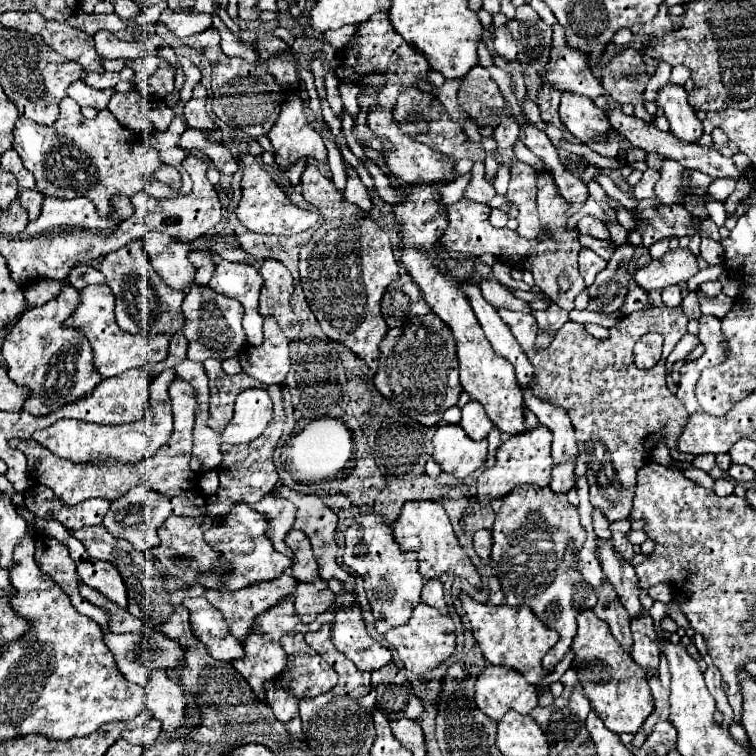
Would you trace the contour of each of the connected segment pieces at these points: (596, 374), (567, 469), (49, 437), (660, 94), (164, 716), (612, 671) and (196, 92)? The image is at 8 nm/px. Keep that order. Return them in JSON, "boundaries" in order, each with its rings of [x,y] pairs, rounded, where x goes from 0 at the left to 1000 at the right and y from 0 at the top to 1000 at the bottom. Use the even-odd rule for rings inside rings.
{"boundaries":[[[[861,385],[861,398],[864,406],[858,411],[835,414],[819,422],[816,430],[808,433],[808,440],[800,451],[779,443],[774,430],[750,425],[734,440],[734,448],[724,462],[708,459],[710,425],[705,422],[705,417],[671,409],[660,411],[663,422],[676,433],[681,448],[708,485],[708,520],[713,525],[734,530],[753,544],[766,581],[763,591],[774,599],[774,604],[779,604],[776,636],[782,649],[782,668],[792,671],[806,689],[832,684],[843,623],[853,615],[872,586],[880,586],[885,597],[896,594],[896,581],[909,557],[909,541],[885,517],[877,496],[882,470],[909,440],[909,419],[901,406],[877,403],[874,385]],[[858,438],[880,443],[880,456],[874,478],[861,488],[858,496],[848,496],[848,491],[837,483],[837,456],[848,443]],[[784,581],[811,581],[811,586],[803,589],[800,583]],[[798,591],[806,594],[803,602],[798,599]]],[[[753,607],[753,610],[747,610],[747,612],[739,612],[739,615],[734,615],[731,618],[731,623],[729,623],[729,647],[731,649],[753,649],[755,644],[758,644],[758,620],[761,620],[761,610],[758,607]]],[[[221,488],[210,493],[202,504],[202,522],[197,541],[187,557],[179,560],[165,560],[165,562],[126,562],[126,560],[110,560],[99,554],[81,554],[73,557],[67,565],[46,570],[44,581],[60,589],[67,599],[99,610],[99,612],[142,612],[152,607],[155,612],[163,615],[176,615],[197,602],[208,599],[229,573],[229,546],[226,546],[226,528],[224,528],[224,509],[231,504],[231,491]]],[[[882,110],[869,120],[869,142],[877,144],[888,176],[896,184],[906,187],[922,187],[930,179],[930,165],[919,155],[919,144],[909,136],[909,120],[901,112]]],[[[202,885],[197,890],[197,906],[192,911],[192,935],[202,943],[216,962],[239,962],[245,956],[242,909],[224,898],[218,885]]],[[[774,806],[763,816],[766,835],[758,845],[758,864],[761,872],[755,882],[769,890],[771,888],[771,914],[779,925],[787,943],[792,943],[792,951],[800,956],[803,964],[811,970],[840,970],[851,959],[851,954],[864,940],[864,922],[856,903],[856,893],[832,864],[821,858],[821,853],[813,848],[813,843],[806,835],[806,827],[792,819],[784,806]]],[[[261,110],[255,118],[255,128],[245,136],[245,160],[250,163],[250,168],[269,173],[276,187],[292,187],[292,171],[276,155],[271,139],[274,139],[274,120],[266,110]]]]}

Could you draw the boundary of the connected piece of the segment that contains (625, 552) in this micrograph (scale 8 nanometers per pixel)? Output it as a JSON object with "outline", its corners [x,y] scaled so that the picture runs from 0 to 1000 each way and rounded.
{"outline":[[[811,702],[811,724],[813,729],[819,729],[824,734],[824,739],[835,739],[837,737],[837,721],[829,716],[829,708],[827,705],[819,705],[819,702]]]}

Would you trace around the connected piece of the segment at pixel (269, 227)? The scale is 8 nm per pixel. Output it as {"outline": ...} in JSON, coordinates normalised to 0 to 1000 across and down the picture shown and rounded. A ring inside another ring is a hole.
{"outline":[[[343,213],[321,218],[321,237],[319,237],[319,269],[313,274],[313,287],[316,292],[337,306],[337,308],[358,308],[358,311],[390,311],[398,308],[409,300],[414,300],[422,290],[417,279],[403,279],[396,276],[382,266],[372,245],[345,221]]]}

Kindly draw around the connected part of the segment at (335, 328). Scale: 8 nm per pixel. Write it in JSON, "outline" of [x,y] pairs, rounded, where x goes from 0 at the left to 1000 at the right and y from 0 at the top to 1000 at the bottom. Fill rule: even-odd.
{"outline":[[[419,218],[403,221],[398,250],[403,266],[417,271],[427,290],[411,319],[398,327],[396,335],[398,380],[406,401],[433,446],[459,456],[467,467],[483,475],[493,491],[499,491],[501,454],[515,435],[501,401],[512,377],[522,372],[530,358],[515,311],[499,298],[491,282],[459,269],[454,255],[422,226]]]}

